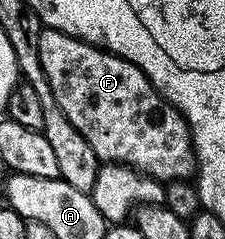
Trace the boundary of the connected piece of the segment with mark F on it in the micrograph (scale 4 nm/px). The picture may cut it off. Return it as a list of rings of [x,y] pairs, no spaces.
[[[48,27],[42,28],[39,35],[39,63],[43,63],[43,75],[47,75],[47,83],[51,83],[55,103],[59,103],[63,115],[71,119],[75,131],[91,143],[91,151],[95,151],[98,161],[130,165],[144,177],[162,183],[189,181],[196,174],[197,156],[193,150],[193,132],[189,130],[189,122],[170,101],[161,96],[139,67],[97,45]]]

